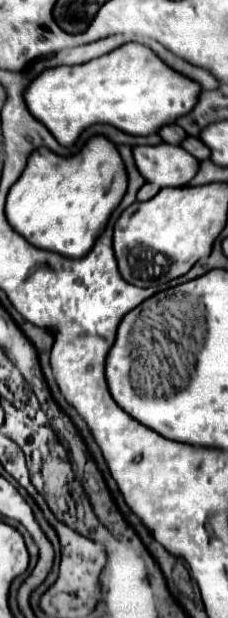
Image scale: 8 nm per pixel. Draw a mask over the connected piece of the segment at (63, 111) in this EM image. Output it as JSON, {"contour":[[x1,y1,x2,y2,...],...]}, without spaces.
{"contour":[[126,43,104,57,74,65,44,69,22,93,24,103,54,139,70,147,80,133,92,125,106,123,128,135,158,133,160,127,186,115,196,99,198,85,176,71,170,71,142,43]]}

